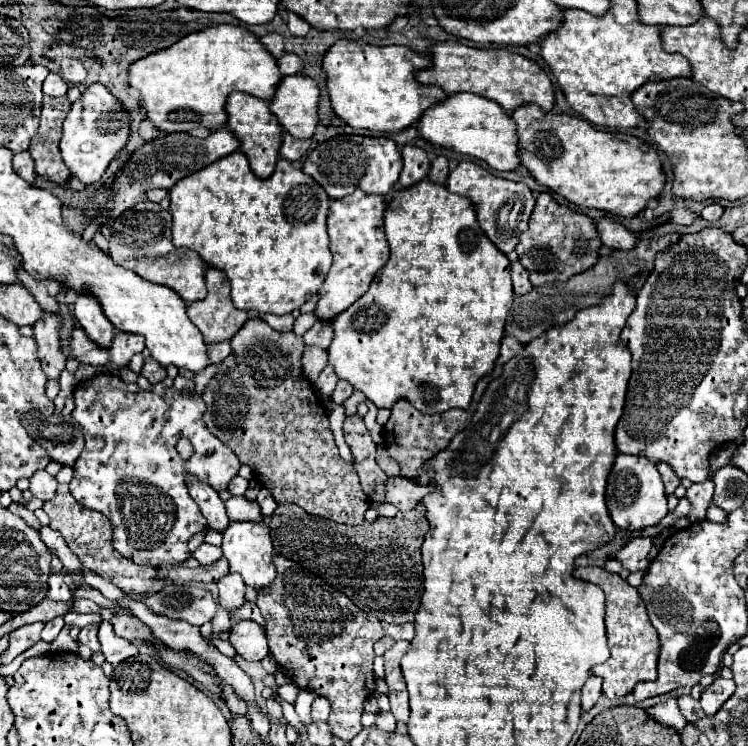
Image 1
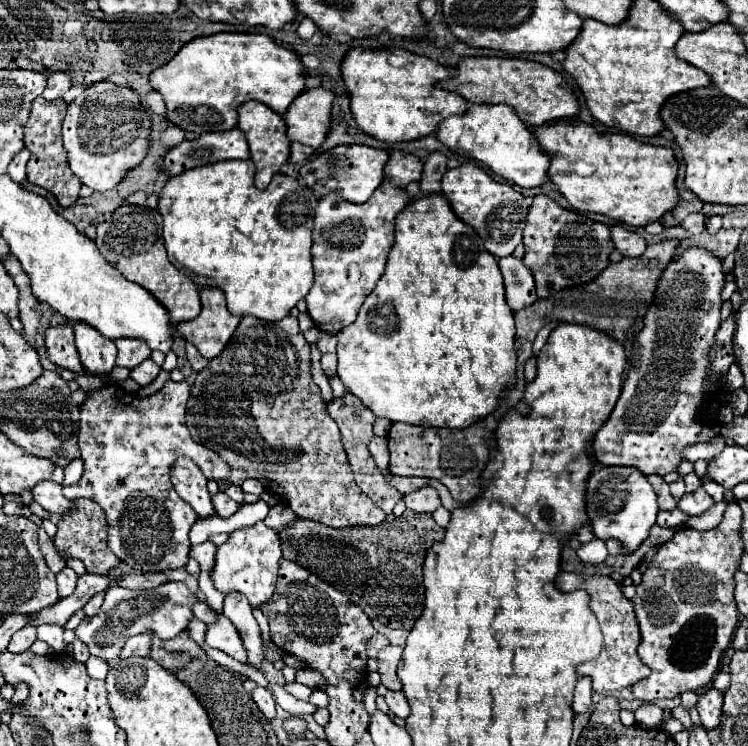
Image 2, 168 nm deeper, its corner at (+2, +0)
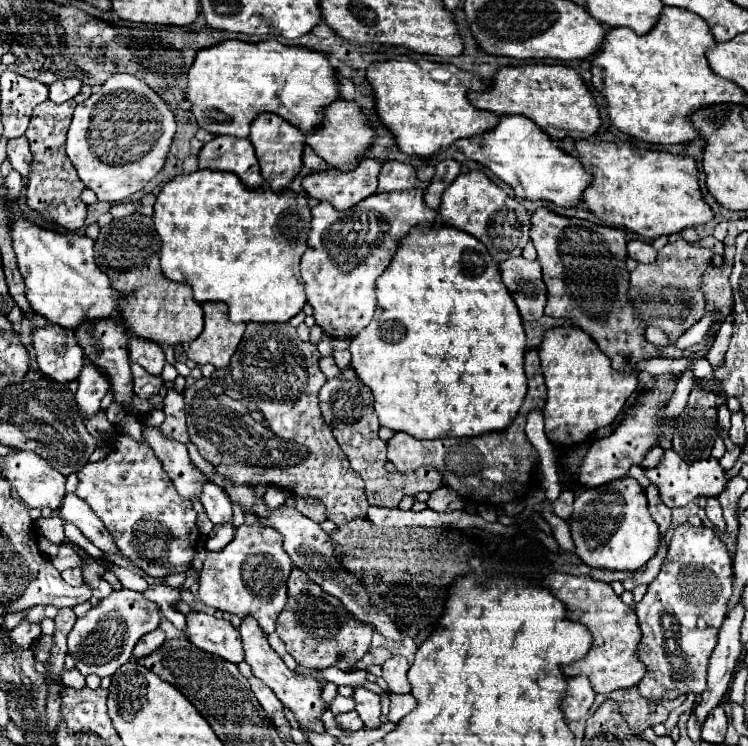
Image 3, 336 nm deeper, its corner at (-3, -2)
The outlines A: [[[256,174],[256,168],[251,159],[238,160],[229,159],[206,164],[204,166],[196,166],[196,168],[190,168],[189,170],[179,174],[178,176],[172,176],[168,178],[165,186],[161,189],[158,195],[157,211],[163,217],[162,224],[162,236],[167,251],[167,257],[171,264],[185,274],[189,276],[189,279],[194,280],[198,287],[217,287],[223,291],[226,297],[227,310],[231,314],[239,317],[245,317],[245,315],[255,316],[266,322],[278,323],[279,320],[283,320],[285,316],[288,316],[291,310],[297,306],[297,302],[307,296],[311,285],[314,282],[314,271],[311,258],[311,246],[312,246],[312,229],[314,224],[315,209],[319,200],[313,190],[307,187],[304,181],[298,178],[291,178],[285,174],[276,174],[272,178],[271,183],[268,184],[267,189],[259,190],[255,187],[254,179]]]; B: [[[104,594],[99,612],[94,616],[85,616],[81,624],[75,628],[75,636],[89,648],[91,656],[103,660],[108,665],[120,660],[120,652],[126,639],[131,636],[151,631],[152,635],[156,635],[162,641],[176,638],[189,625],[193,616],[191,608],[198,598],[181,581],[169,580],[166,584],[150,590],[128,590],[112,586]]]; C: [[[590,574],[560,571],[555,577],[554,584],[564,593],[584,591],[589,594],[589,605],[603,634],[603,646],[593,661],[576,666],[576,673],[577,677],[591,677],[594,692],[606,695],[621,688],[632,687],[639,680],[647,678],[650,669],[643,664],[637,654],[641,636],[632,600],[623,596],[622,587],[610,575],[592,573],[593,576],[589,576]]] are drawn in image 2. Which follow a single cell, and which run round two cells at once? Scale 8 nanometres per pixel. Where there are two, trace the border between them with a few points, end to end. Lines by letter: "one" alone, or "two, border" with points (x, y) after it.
A: one
B: one
C: one

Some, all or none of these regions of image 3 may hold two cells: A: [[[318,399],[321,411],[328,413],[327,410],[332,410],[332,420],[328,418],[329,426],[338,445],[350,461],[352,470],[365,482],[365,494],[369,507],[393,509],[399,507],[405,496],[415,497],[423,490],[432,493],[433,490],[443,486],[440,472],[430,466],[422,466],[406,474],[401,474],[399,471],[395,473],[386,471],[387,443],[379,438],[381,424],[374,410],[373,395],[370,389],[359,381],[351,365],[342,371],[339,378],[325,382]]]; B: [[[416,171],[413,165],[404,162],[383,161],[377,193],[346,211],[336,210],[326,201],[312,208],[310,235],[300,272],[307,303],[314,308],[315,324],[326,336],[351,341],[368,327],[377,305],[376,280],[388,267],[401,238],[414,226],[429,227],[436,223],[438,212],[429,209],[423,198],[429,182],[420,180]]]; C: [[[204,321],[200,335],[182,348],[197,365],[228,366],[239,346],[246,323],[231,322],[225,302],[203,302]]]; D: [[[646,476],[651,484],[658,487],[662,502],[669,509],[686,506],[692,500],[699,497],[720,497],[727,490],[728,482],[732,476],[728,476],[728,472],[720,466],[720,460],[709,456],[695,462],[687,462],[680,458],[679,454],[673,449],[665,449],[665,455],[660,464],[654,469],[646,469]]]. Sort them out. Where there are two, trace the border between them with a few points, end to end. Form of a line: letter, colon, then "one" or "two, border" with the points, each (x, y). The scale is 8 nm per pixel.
A: one
B: two, border (423, 190), (412, 187), (377, 193)
C: one
D: one

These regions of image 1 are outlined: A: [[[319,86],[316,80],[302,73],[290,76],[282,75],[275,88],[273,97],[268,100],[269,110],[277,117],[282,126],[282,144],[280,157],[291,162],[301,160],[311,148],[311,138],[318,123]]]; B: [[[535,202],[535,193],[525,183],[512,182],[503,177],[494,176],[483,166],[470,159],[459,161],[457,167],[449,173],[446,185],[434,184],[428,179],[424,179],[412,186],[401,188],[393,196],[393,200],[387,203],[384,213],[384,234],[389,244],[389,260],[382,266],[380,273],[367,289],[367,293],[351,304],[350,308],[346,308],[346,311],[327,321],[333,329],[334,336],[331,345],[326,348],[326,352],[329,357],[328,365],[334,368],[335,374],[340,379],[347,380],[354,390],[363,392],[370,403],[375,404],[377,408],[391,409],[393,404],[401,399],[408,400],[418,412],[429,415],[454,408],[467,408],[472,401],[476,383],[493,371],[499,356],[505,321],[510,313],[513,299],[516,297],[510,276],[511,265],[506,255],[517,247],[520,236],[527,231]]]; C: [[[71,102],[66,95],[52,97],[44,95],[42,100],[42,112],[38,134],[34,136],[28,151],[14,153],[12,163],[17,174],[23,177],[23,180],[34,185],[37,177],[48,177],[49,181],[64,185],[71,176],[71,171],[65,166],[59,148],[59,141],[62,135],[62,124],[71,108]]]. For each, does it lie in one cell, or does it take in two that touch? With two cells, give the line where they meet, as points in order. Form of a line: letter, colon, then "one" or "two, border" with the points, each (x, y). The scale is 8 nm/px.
A: two, border (283, 130), (295, 138), (310, 139)
B: two, border (446, 185), (450, 191), (462, 195), (472, 203), (480, 229), (505, 255)
C: two, border (28, 150), (33, 160), (34, 171), (38, 176)

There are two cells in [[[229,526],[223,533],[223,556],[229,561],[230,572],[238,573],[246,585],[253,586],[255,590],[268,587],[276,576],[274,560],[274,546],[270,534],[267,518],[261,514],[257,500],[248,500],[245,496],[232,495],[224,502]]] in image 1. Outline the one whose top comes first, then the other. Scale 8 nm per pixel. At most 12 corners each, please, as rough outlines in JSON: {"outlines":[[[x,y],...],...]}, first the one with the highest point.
{"outlines":[[[232,495],[229,521],[267,522],[256,499]],[[230,521],[223,556],[255,590],[276,576],[267,522]]]}

